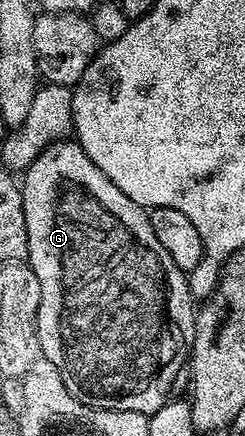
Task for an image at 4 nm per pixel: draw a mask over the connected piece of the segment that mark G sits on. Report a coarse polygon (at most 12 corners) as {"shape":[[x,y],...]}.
{"shape":[[75,141],[22,173],[40,354],[154,414],[189,276]]}

